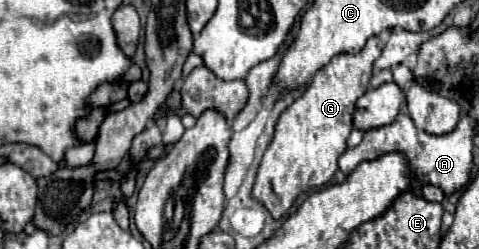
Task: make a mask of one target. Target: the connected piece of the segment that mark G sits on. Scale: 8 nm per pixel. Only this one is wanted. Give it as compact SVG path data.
M378 37L368 39L364 49L356 55L336 55L328 65L324 65L312 77L306 91L288 109L282 111L282 115L276 123L274 139L262 157L262 163L260 163L260 169L256 175L256 183L252 189L252 197L260 205L264 205L274 219L282 219L284 213L288 213L288 209L292 207L292 203L296 201L296 197L300 193L312 189L312 185L326 185L334 177L334 173L338 171L338 157L346 151L346 139L348 139L350 131L354 129L354 125L352 125L354 103L368 89L372 65L378 57L380 57Z

